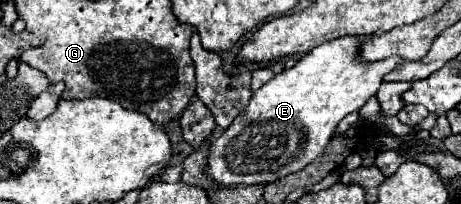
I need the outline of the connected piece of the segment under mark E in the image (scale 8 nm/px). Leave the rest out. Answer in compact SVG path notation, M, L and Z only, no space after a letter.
M339 38L313 48L293 68L253 92L247 108L233 124L211 140L205 176L223 186L267 184L293 174L323 154L337 124L377 94L383 76L399 66L401 58L363 64L357 60L359 38Z

